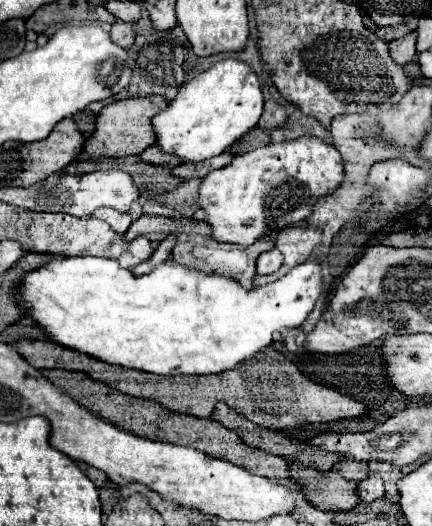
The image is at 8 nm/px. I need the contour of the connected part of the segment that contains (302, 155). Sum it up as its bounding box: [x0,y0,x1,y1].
[196,136,344,246]

